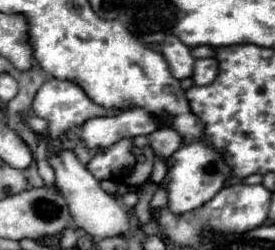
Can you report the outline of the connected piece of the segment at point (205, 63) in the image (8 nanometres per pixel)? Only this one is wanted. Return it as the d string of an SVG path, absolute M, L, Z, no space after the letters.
M207 57L207 59L197 59L193 67L193 83L195 85L209 85L217 77L217 61Z

